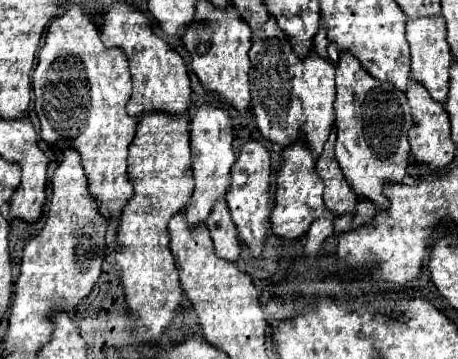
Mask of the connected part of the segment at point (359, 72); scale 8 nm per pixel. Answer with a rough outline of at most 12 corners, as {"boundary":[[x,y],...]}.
{"boundary":[[352,54],[336,66],[336,160],[358,198],[388,208],[404,182],[406,94]]}

